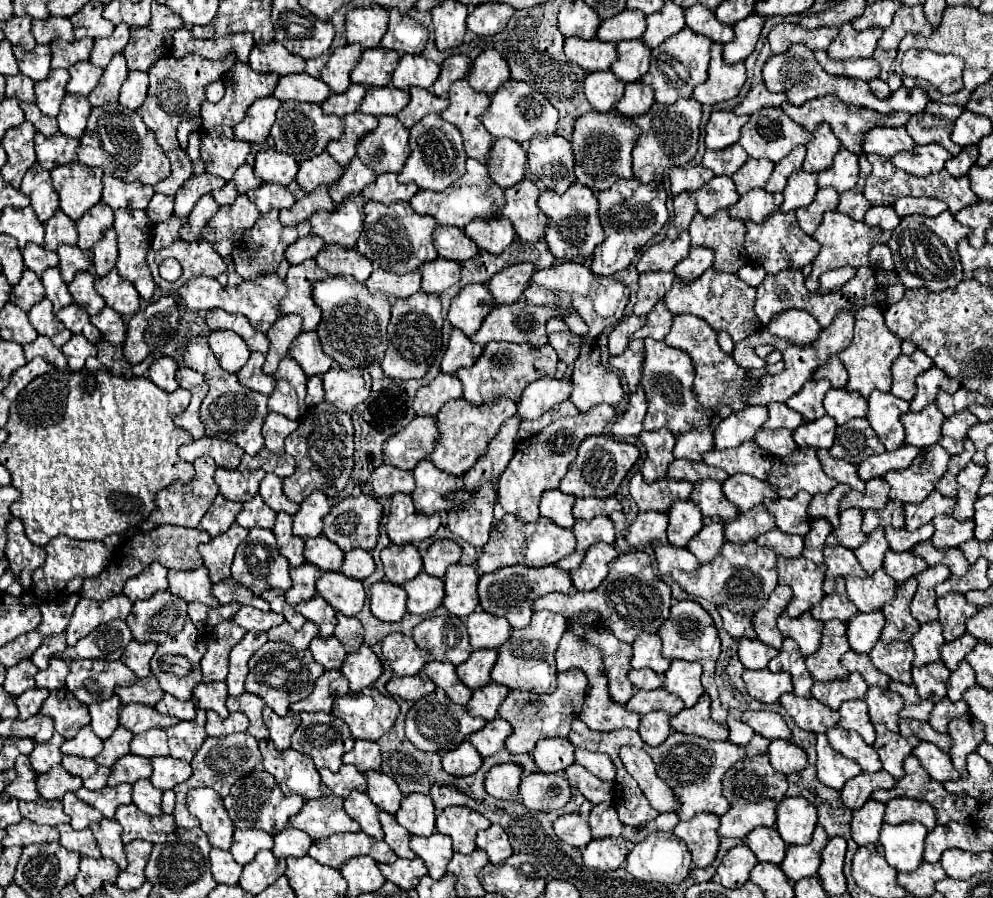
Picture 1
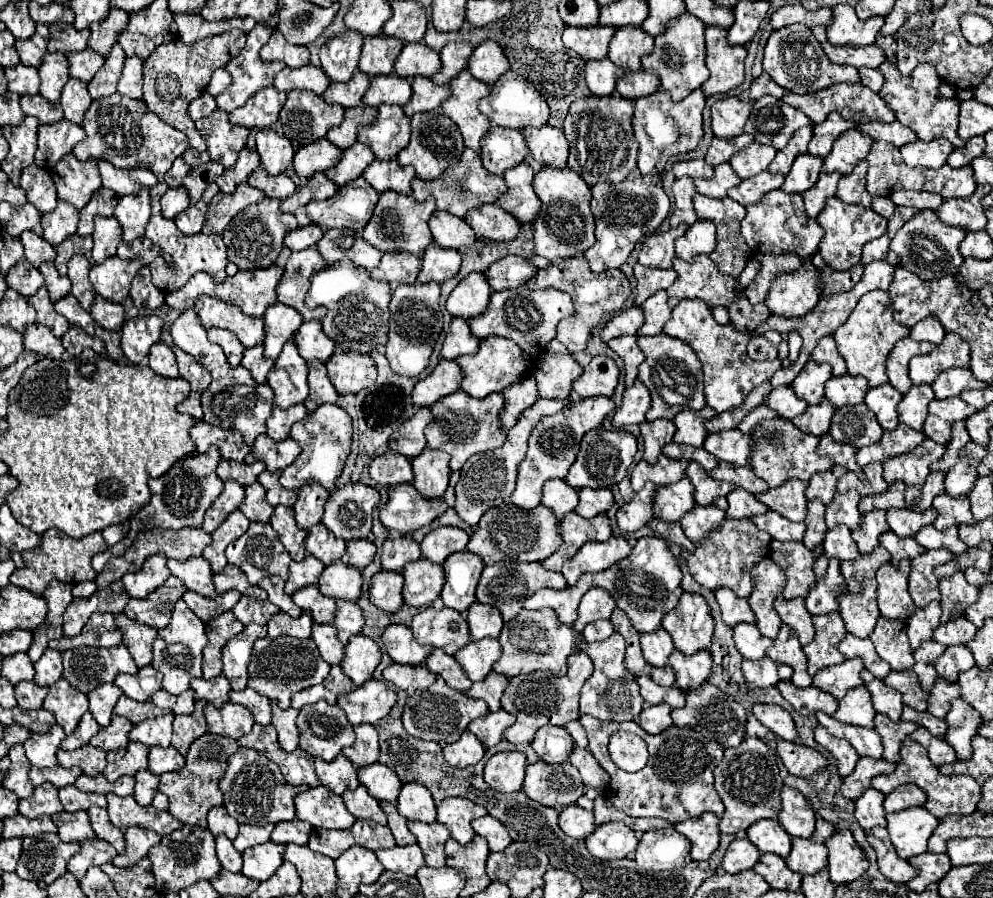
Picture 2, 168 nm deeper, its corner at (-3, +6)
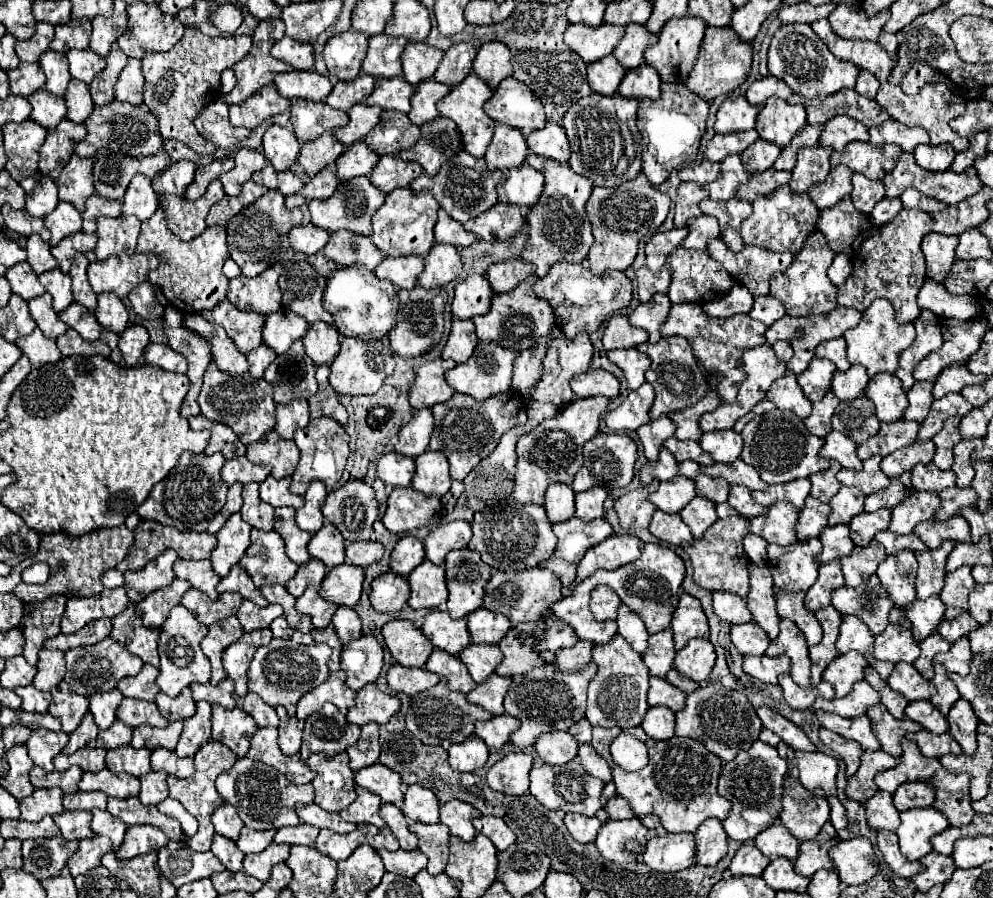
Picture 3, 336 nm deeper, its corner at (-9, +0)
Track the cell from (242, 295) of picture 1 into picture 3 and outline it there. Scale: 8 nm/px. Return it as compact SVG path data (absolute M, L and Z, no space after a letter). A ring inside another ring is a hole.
M275 263L257 277L239 275L235 279L229 279L229 301L237 307L243 307L243 311L257 311L261 315L277 311L281 307L281 289L277 287L281 271L281 263Z

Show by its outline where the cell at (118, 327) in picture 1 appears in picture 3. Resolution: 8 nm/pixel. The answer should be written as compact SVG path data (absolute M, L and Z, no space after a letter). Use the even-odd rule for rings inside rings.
M101 293L97 297L97 309L95 317L101 323L103 329L113 331L113 333L123 333L125 327L129 325L129 313L125 303L113 295L113 293Z

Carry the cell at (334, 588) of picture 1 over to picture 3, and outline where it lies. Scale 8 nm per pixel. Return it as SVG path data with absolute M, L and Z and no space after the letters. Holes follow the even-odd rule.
M343 563L327 573L327 577L321 583L319 595L335 605L353 607L361 597L361 585L363 585L363 569Z

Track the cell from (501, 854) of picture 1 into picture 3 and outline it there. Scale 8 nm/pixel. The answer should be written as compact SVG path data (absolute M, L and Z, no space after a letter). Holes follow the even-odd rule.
M483 815L483 817L473 819L473 825L479 833L483 833L485 837L489 837L493 841L497 851L505 851L515 841L513 831L507 827L507 823L501 817L485 817Z

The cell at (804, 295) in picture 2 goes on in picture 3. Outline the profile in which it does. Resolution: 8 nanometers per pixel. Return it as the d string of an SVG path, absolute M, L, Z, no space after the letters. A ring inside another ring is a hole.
M813 231L803 249L793 257L793 263L781 271L771 275L771 293L777 295L785 303L785 309L793 317L805 317L805 315L821 315L829 313L837 307L837 287L829 281L827 269L833 263L835 253L827 245L827 239L821 231Z

